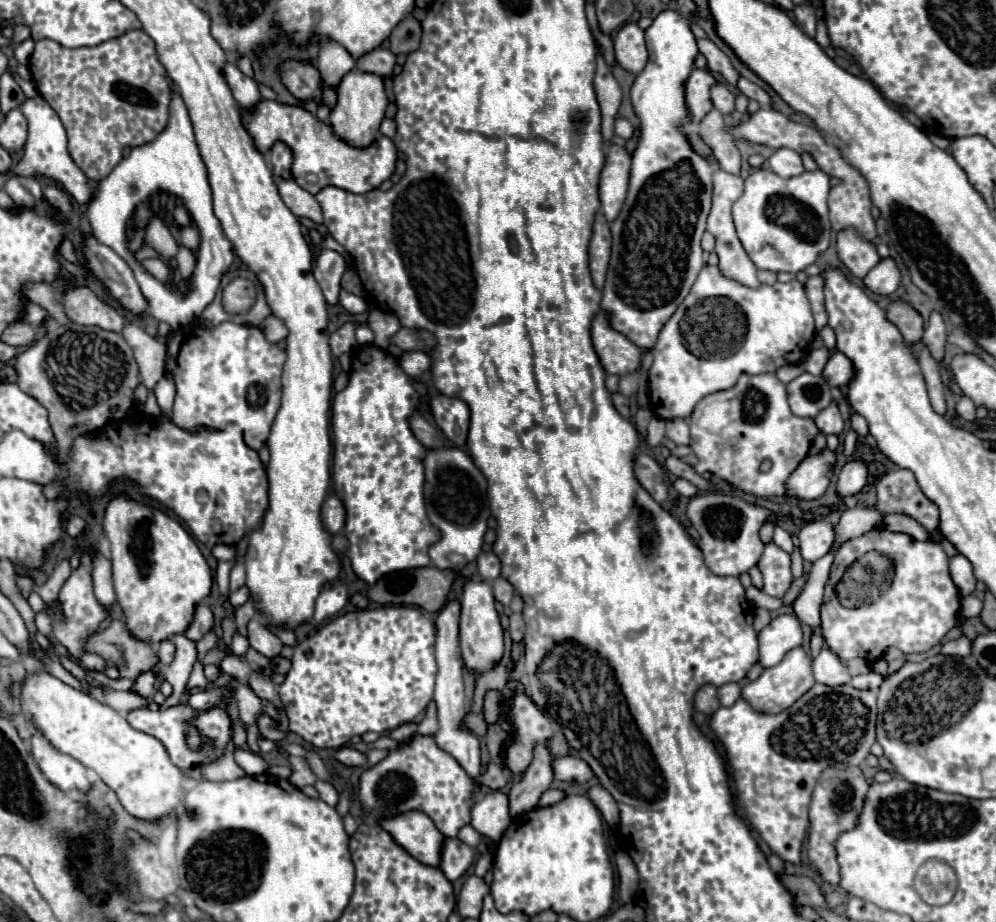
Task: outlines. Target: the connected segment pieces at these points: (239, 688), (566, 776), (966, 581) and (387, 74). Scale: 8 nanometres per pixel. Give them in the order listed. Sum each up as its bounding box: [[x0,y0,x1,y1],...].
[[216,676,262,726],[552,756,594,782],[950,554,976,596],[356,48,396,78]]

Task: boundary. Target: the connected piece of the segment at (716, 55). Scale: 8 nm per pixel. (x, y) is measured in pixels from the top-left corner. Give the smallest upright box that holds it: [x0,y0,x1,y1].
[698,40,740,86]

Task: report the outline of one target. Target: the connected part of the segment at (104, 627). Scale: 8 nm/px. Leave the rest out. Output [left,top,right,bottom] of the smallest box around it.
[84,618,158,680]

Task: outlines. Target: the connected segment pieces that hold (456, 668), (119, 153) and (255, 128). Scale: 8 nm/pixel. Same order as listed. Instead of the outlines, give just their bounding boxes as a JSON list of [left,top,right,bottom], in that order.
[[434,600,482,780],[30,30,170,180],[240,100,396,194]]

